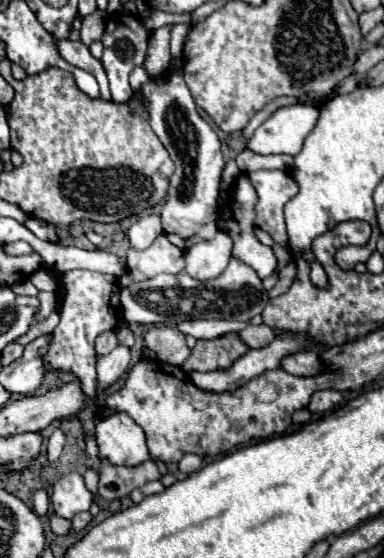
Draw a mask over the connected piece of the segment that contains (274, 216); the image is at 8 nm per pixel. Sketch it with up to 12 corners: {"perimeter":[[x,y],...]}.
{"perimeter":[[286,171],[248,173],[256,227],[288,249],[282,207],[298,193]]}

